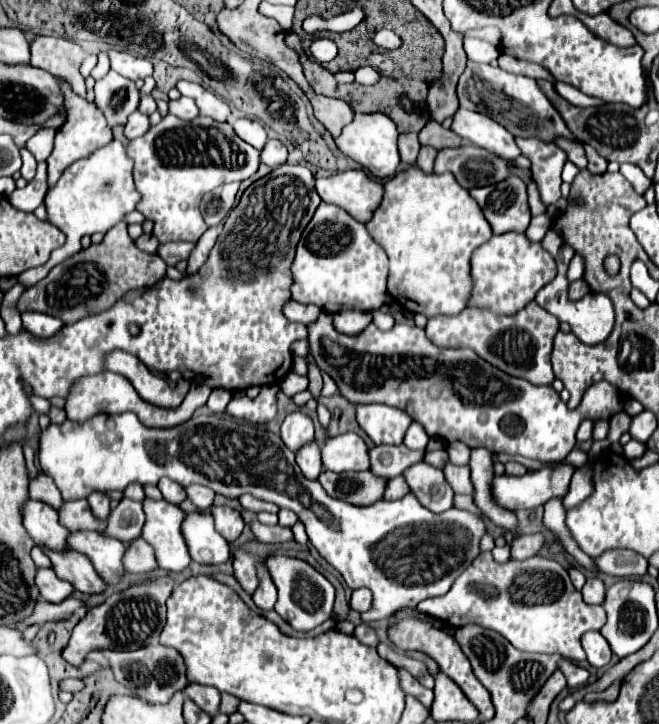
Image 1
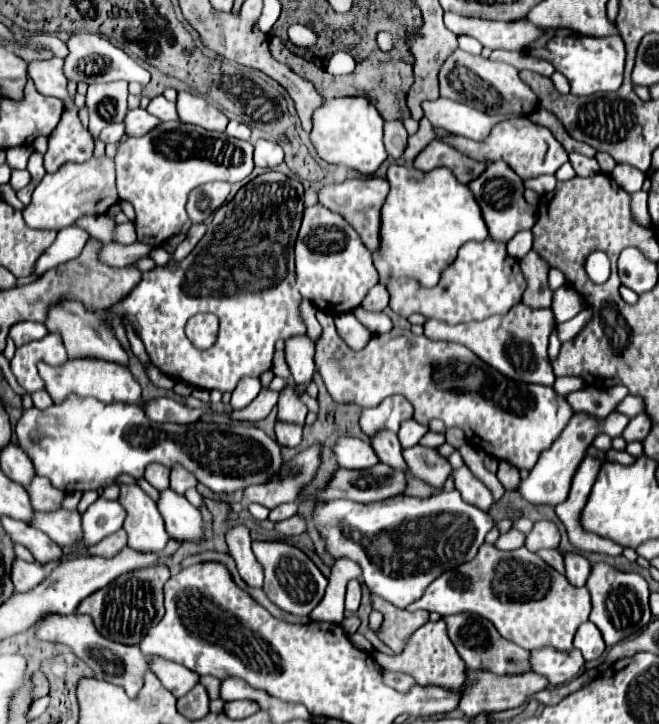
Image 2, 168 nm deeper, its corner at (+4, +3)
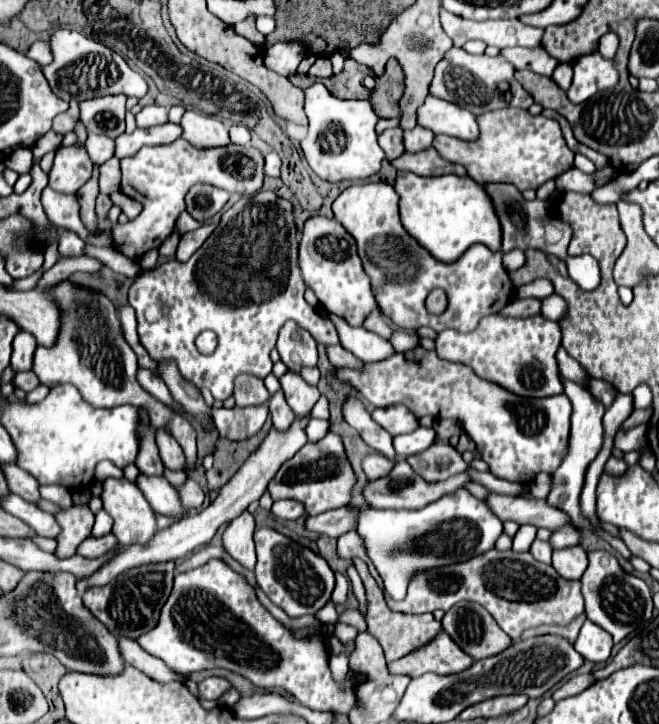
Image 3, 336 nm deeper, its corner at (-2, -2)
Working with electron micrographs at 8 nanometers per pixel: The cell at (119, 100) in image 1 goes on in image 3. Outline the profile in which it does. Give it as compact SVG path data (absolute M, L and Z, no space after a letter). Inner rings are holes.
M125 95L95 97L79 103L79 119L91 133L115 139L125 131Z

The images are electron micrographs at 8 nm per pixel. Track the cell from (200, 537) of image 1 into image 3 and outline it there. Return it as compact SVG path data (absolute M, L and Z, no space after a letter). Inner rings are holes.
M139 473L135 485L141 489L141 493L145 495L147 503L151 505L151 509L155 513L171 515L171 517L177 517L177 519L187 515L183 511L181 503L179 503L177 491L173 489L173 485L165 477L155 477L155 475L149 477L149 475Z

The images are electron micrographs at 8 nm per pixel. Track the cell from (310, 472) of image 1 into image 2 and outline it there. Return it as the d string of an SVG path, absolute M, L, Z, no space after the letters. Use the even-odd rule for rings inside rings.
M277 422L275 424L275 434L277 434L277 442L285 448L295 448L301 444L303 434L301 434L301 426L293 426L293 424L285 424L285 422Z

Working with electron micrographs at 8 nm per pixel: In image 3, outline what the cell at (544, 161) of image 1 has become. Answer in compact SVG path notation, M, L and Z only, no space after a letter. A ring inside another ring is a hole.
M507 107L479 115L477 123L479 137L475 141L445 135L435 135L433 139L437 153L451 163L461 163L477 183L511 183L523 193L525 189L537 189L549 179L557 179L573 167L573 151L567 149L561 127L555 119L531 115L527 109Z

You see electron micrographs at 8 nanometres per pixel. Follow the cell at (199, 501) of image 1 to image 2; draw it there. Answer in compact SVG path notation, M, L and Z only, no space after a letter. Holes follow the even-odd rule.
M175 466L171 470L171 490L177 492L177 494L185 494L189 488L195 488L199 482L193 478L193 474L185 472L185 468L181 466Z

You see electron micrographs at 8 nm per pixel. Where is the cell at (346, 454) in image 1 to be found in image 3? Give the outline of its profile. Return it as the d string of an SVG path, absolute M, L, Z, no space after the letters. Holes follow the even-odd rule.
M379 453L369 455L367 459L363 459L363 469L365 469L369 481L387 477L387 473L389 473L393 467L395 467L395 461L393 461L393 459L387 459L387 457L379 455Z

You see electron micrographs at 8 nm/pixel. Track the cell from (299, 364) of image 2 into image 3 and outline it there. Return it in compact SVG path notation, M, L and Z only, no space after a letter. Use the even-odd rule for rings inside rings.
M287 321L279 329L277 351L281 355L281 361L291 371L299 371L301 367L317 365L317 343L295 321Z

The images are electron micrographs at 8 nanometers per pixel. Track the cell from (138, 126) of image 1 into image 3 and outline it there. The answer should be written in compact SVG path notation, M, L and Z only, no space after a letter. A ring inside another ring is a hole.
M89 133L87 141L85 141L85 149L87 149L87 155L89 155L93 165L103 165L107 159L113 157L115 141L107 139L103 135L91 135Z

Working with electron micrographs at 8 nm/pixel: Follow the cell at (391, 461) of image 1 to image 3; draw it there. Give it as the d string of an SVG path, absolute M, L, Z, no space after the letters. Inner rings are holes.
M435 443L419 455L411 455L407 463L425 481L443 481L457 473L463 473L469 465L463 461L461 453L449 443Z

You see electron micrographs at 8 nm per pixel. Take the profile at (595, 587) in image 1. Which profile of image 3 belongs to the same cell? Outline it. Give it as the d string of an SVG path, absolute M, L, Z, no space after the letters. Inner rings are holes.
M579 545L553 549L553 563L551 565L565 579L581 579L583 571L587 569L587 553Z

